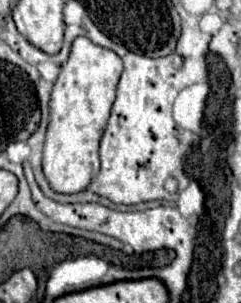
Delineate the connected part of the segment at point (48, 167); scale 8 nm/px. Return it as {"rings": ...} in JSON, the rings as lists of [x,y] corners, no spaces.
{"rings":[[[83,36],[73,42],[69,60],[61,66],[49,100],[49,126],[43,150],[43,172],[55,192],[81,192],[97,176],[99,140],[107,126],[121,72],[123,62],[113,50],[97,46]]]}

